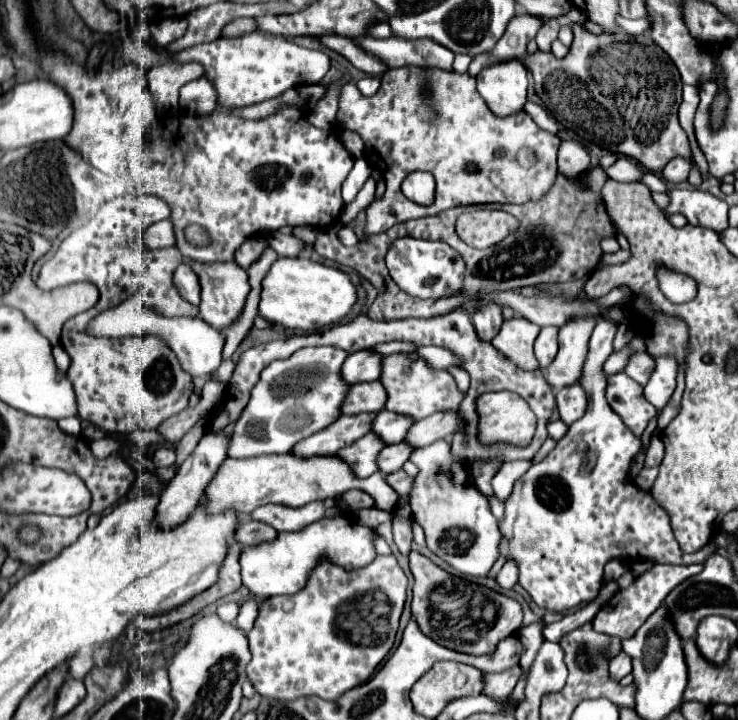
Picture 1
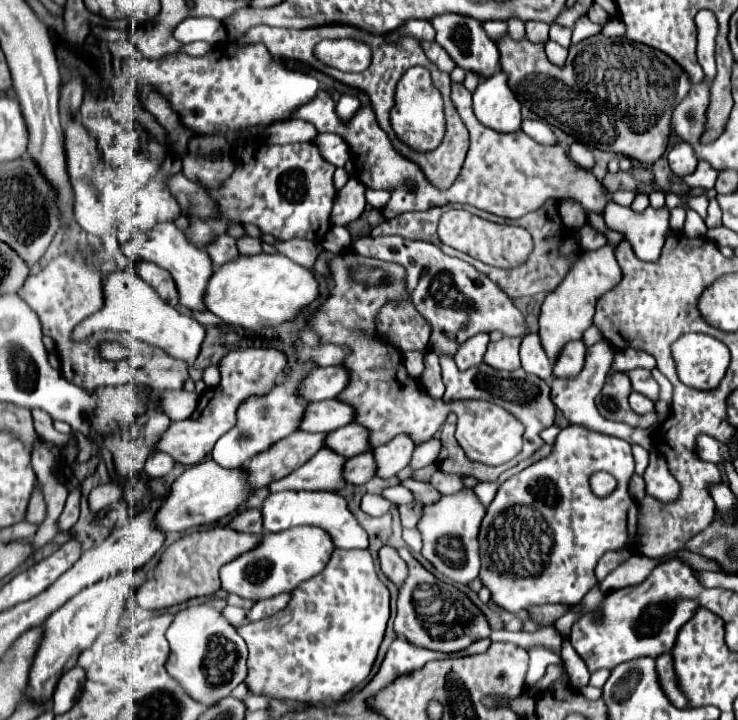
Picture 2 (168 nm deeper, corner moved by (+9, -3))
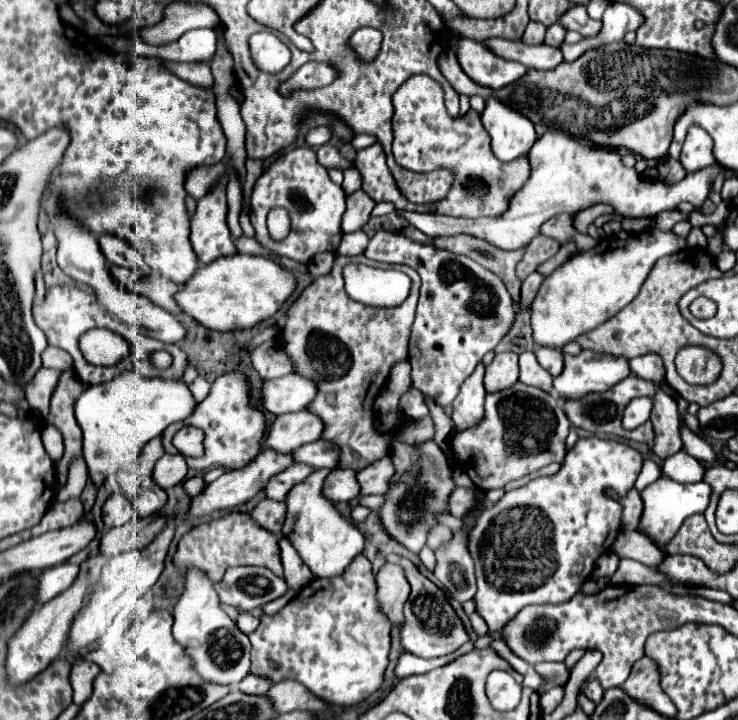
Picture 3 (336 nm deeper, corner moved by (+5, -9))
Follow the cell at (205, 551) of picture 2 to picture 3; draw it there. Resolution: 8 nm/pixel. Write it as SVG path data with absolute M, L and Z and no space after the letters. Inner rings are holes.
M228 513L220 519L194 527L180 539L178 551L174 553L172 561L174 561L176 569L182 573L190 567L200 569L212 583L220 583L224 571L228 567L236 567L236 565L262 565L282 577L278 539L272 533L268 533L266 529L258 527L250 519L248 513Z

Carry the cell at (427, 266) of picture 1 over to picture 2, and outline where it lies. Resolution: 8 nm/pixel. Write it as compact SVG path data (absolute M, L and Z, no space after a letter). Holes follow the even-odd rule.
M398 235L392 237L360 237L352 243L352 249L364 257L376 257L382 261L396 261L406 267L406 283L408 283L408 295L412 299L412 305L416 311L424 317L424 321L430 325L430 341L428 341L428 351L436 353L438 357L450 355L454 357L460 349L462 343L466 343L470 337L478 333L492 333L500 331L504 337L524 337L526 335L526 325L522 313L514 307L512 299L496 285L492 283L484 273L476 271L470 263L450 257L442 253L442 249L434 243L428 241L410 241Z

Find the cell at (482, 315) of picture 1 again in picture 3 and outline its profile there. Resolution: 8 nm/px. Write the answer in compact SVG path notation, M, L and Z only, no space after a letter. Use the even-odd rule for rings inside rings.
M480 363L474 373L464 381L464 385L460 387L458 397L452 403L452 419L456 429L466 429L470 425L474 425L476 421L482 419L484 415L484 365Z

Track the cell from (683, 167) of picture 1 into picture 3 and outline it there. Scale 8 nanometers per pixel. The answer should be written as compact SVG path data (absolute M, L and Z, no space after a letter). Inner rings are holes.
M692 125L688 129L686 141L680 153L680 163L688 173L704 169L708 165L716 165L716 159L712 155L712 139L698 125Z

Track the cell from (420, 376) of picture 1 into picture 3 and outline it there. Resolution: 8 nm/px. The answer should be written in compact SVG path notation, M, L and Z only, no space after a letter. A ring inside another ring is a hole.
M336 255L334 267L328 275L316 277L312 281L310 287L306 287L302 291L302 295L292 303L292 307L288 309L288 321L284 327L284 341L279 340L278 343L286 343L282 345L282 349L296 361L298 373L304 377L310 377L318 383L318 397L314 399L314 403L308 407L308 411L316 413L326 429L322 439L326 441L334 441L340 451L340 467L346 469L354 469L360 471L366 465L382 459L384 455L390 453L392 443L400 441L404 445L410 447L420 447L426 443L426 439L434 439L436 427L432 417L422 417L422 419L404 419L404 423L400 425L400 429L396 433L378 433L376 429L376 411L374 411L374 399L380 393L380 383L384 383L390 375L390 369L398 363L404 361L408 357L408 337L410 337L410 329L412 329L412 321L416 315L416 305L418 305L418 291L420 291L420 277L416 271L412 271L406 265L396 265L398 271L410 275L412 279L412 289L408 299L392 309L382 309L382 307L368 307L362 303L352 301L342 285L342 269L346 263L366 263L370 265L372 261L366 259L364 255L356 255L356 257L344 257L344 255Z

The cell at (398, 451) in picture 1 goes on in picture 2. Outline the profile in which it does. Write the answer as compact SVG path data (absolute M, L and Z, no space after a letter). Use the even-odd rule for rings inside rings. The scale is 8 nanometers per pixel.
M360 453L344 463L344 481L350 485L364 485L374 477L376 465L372 453Z

